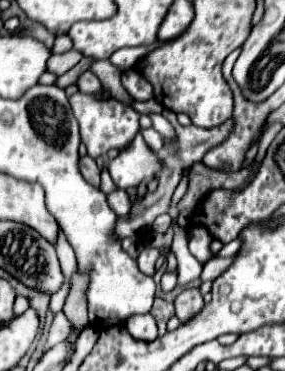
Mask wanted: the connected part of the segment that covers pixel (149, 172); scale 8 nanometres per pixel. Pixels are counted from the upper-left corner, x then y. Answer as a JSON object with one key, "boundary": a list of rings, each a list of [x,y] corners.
{"boundary":[[[140,133],[135,136],[127,150],[121,150],[121,154],[115,160],[109,160],[107,168],[115,186],[121,190],[135,188],[141,182],[149,182],[155,176],[155,172],[161,172],[159,156],[155,160],[155,154],[147,148]]]}

